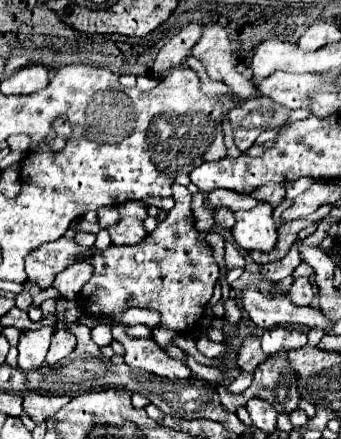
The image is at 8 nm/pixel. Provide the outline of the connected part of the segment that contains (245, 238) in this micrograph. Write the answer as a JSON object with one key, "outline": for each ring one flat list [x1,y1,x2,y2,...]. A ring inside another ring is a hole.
{"outline":[[261,203,261,207,235,213,237,223,233,225,235,243,245,251,269,253,277,245,277,223,273,219,273,207]]}

